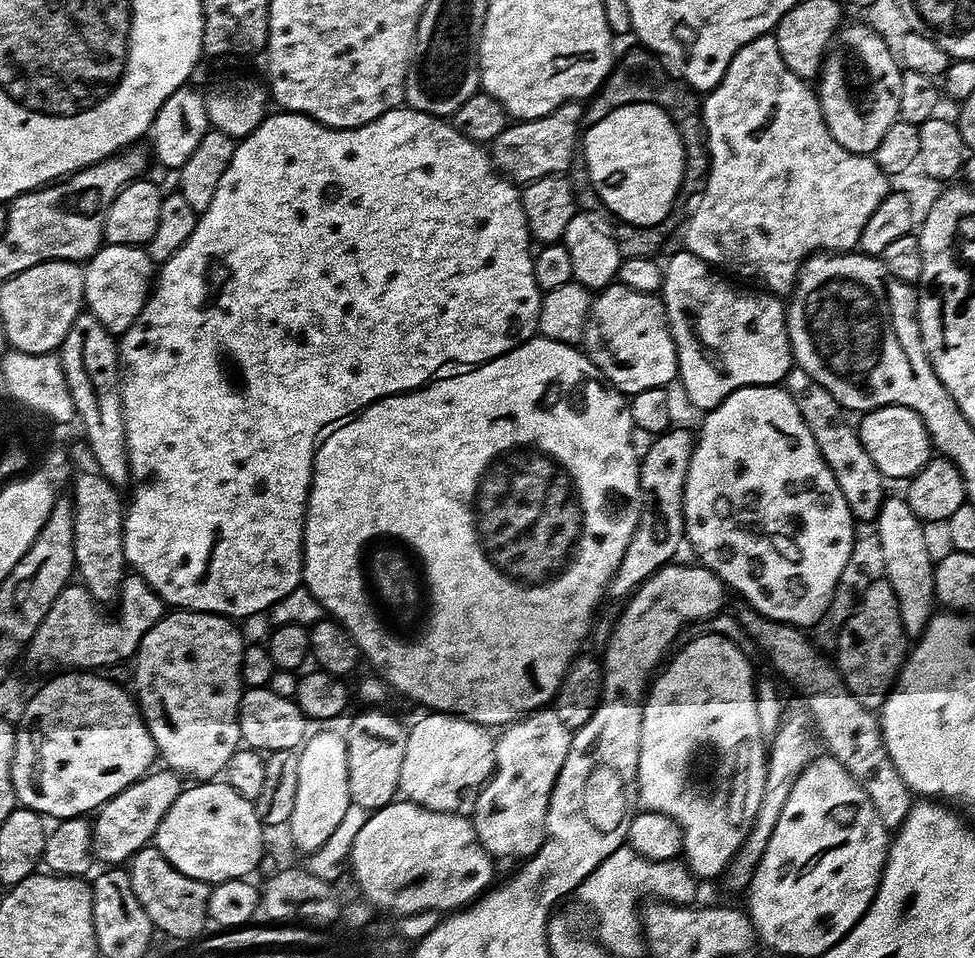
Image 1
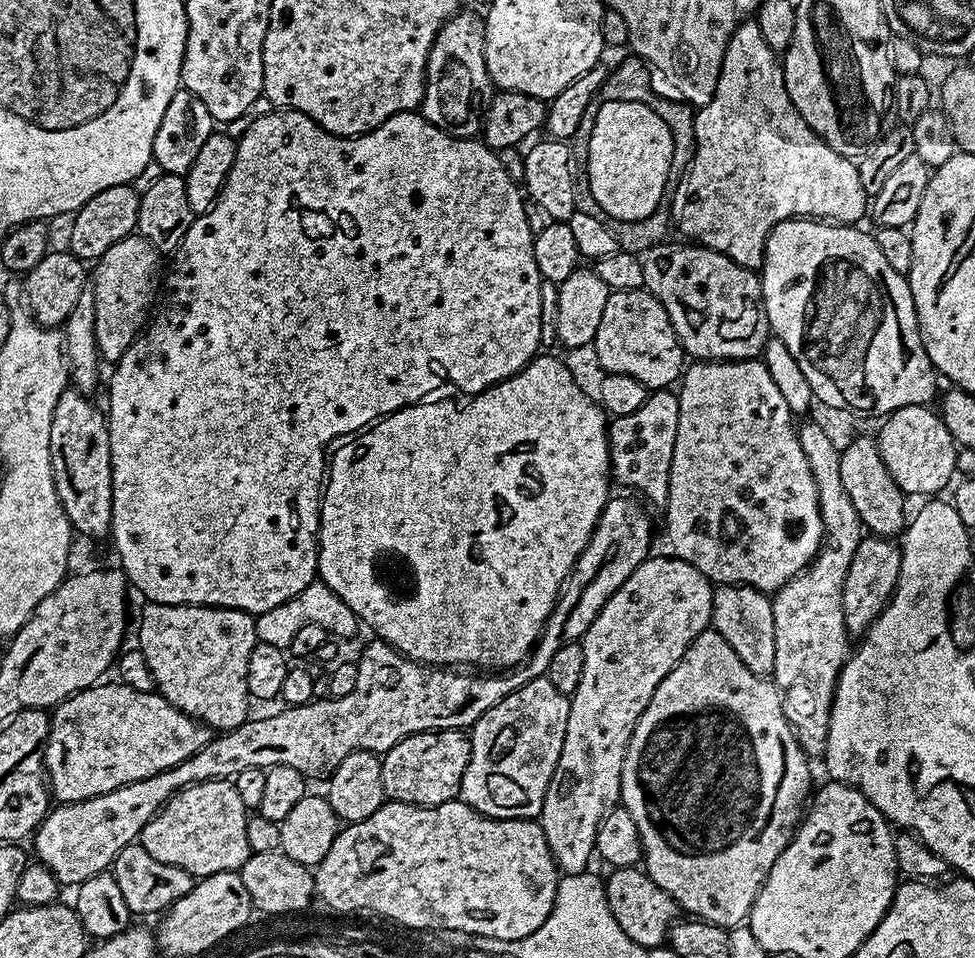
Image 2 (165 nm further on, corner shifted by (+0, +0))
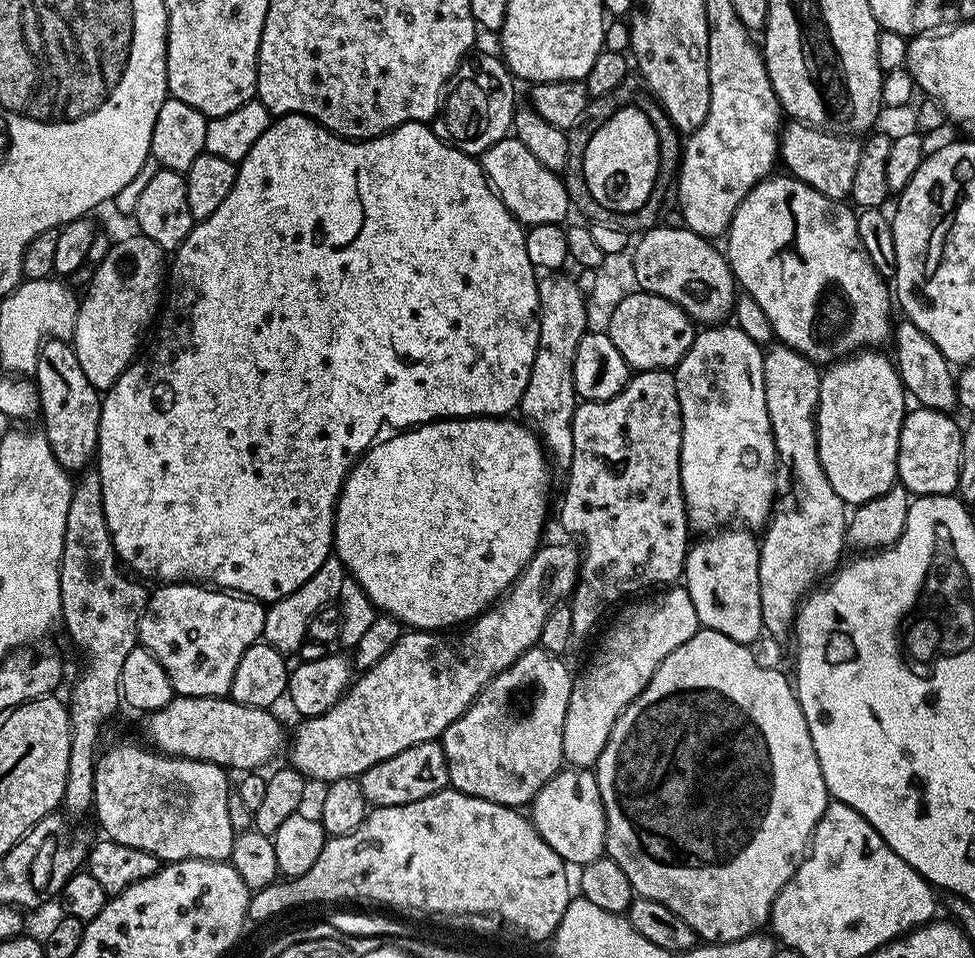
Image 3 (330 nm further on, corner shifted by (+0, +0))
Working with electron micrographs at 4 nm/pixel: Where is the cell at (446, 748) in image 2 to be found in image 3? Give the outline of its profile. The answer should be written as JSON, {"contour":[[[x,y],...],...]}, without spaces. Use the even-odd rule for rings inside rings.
{"contour":[[[427,740],[421,744],[402,750],[402,754],[394,754],[394,758],[386,758],[370,770],[358,777],[362,786],[362,794],[368,799],[369,805],[378,808],[402,806],[410,802],[418,802],[422,798],[430,798],[430,794],[443,792],[449,787],[448,763],[443,743]]]}

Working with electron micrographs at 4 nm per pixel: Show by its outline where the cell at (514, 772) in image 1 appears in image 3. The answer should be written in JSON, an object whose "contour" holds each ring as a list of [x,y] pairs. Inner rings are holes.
{"contour":[[[539,646],[522,654],[444,732],[448,783],[457,792],[519,809],[531,805],[538,790],[561,770],[565,763],[562,730],[574,676],[560,660]]]}

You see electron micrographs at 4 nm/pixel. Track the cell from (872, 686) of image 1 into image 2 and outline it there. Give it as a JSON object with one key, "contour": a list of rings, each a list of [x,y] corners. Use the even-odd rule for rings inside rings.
{"contour":[[[871,534],[865,535],[858,550],[854,550],[854,562],[850,562],[850,570],[846,570],[846,582],[842,586],[842,614],[846,630],[853,637],[863,637],[891,600],[900,577],[900,554],[901,549],[895,539]]]}

